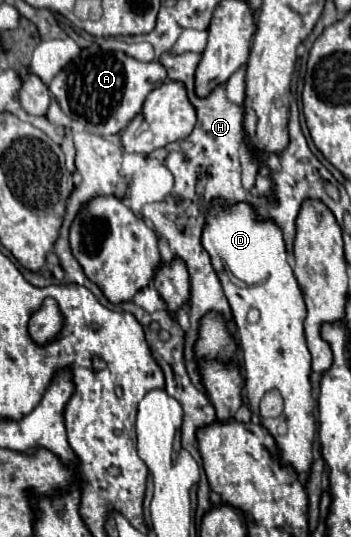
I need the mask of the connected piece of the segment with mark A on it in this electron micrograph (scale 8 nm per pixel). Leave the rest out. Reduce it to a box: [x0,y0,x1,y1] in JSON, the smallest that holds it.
[49,51,167,135]

